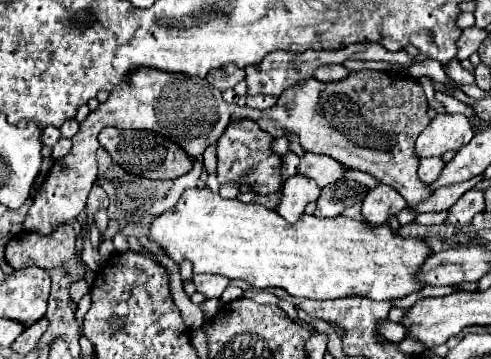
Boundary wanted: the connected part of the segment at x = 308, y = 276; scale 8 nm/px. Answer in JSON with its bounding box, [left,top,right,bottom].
[148,187,430,301]

